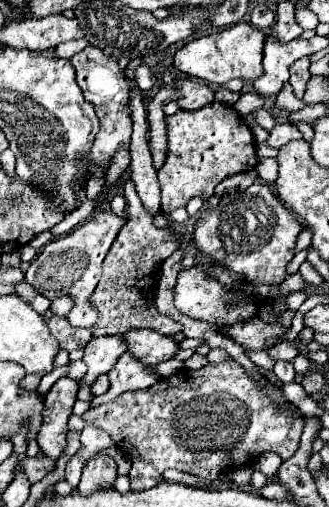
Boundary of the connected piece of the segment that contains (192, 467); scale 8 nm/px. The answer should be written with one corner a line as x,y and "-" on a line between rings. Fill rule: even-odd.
234,359
226,363
208,363
196,371
182,369
170,377
162,377
148,389
126,391
110,403
88,409
82,419
86,425
104,429
122,451
130,453
132,471
128,477
132,491
144,491
158,485
164,469
178,469
202,481
214,481
230,467
252,465
256,457
266,451
274,451
286,461
296,453
304,427
304,415
300,415
296,407
286,411
278,409
278,403
262,391
262,383
252,379

